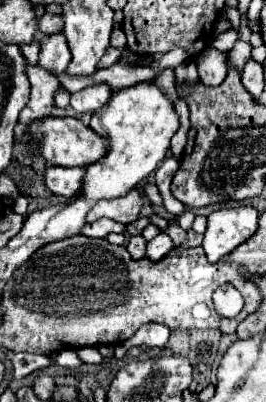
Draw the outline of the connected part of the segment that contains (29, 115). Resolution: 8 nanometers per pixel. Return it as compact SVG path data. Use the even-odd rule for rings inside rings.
M39 64L37 66L27 66L25 74L31 82L31 100L19 114L19 122L23 126L29 126L31 122L49 116L49 112L55 106L55 90L61 86L59 80L55 80L53 74L45 72Z

